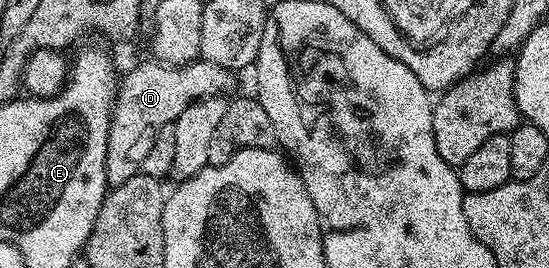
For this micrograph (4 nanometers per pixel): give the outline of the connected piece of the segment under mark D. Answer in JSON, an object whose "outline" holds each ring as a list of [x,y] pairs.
{"outline":[[[203,58],[179,66],[151,63],[130,69],[118,80],[106,138],[106,178],[112,186],[126,182],[126,178],[134,178],[140,172],[150,146],[154,146],[156,133],[175,124],[178,114],[182,114],[186,106],[220,93],[228,94],[236,84],[237,73],[233,69],[214,66],[214,62]]]}

